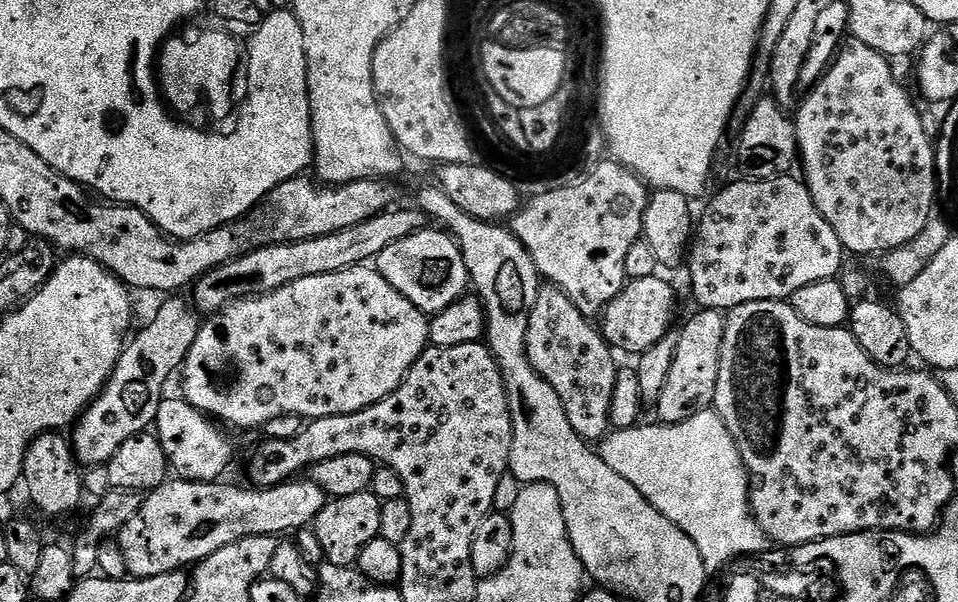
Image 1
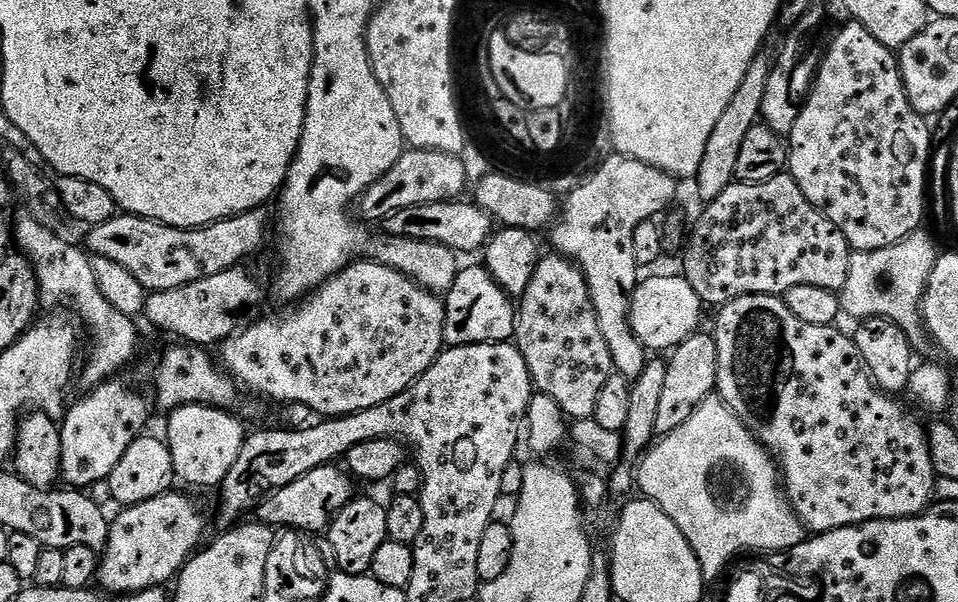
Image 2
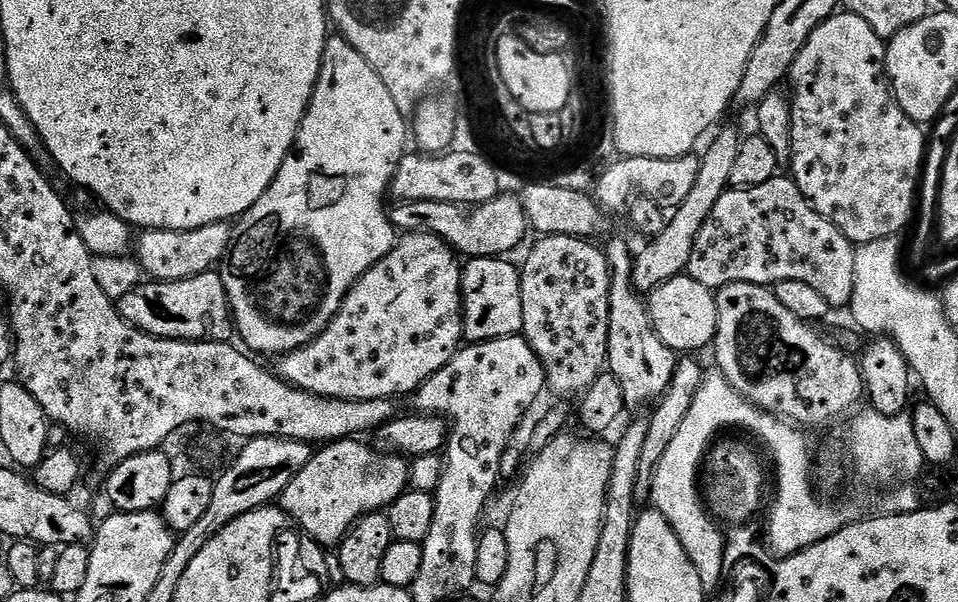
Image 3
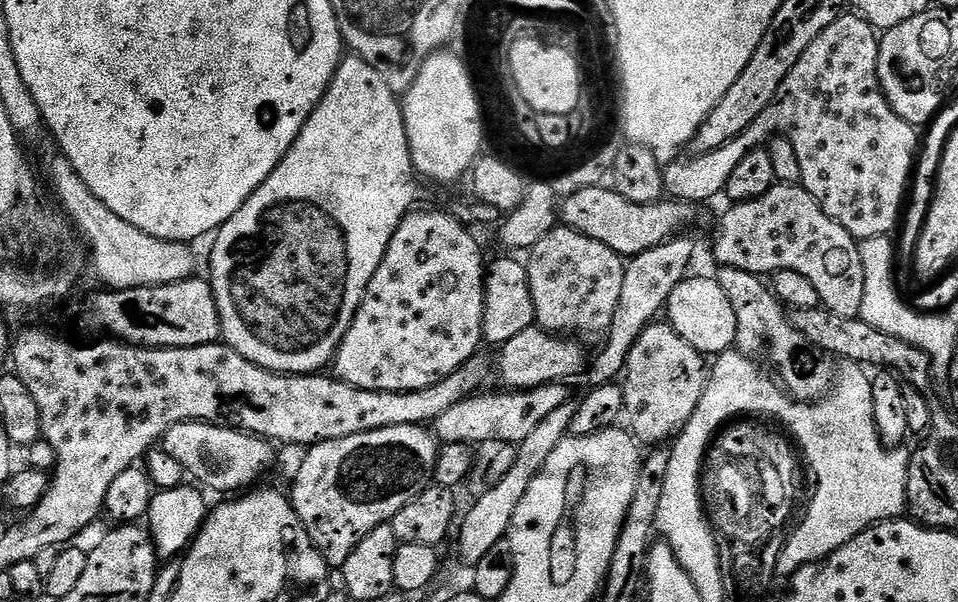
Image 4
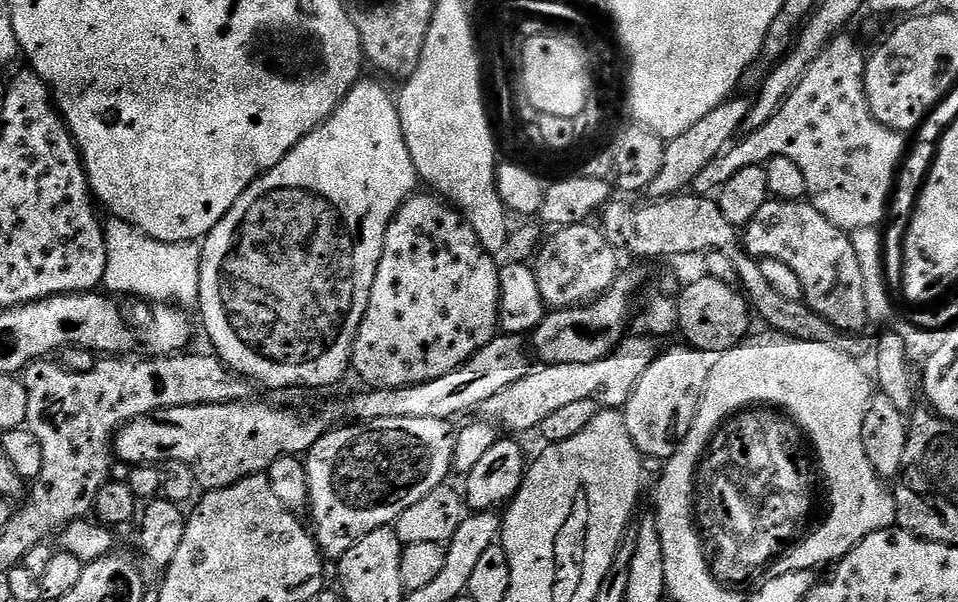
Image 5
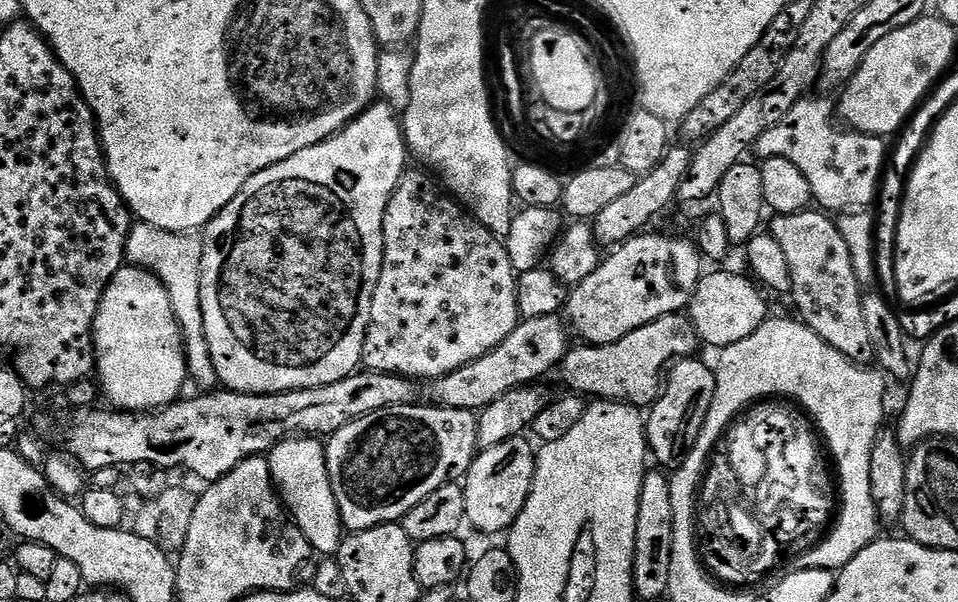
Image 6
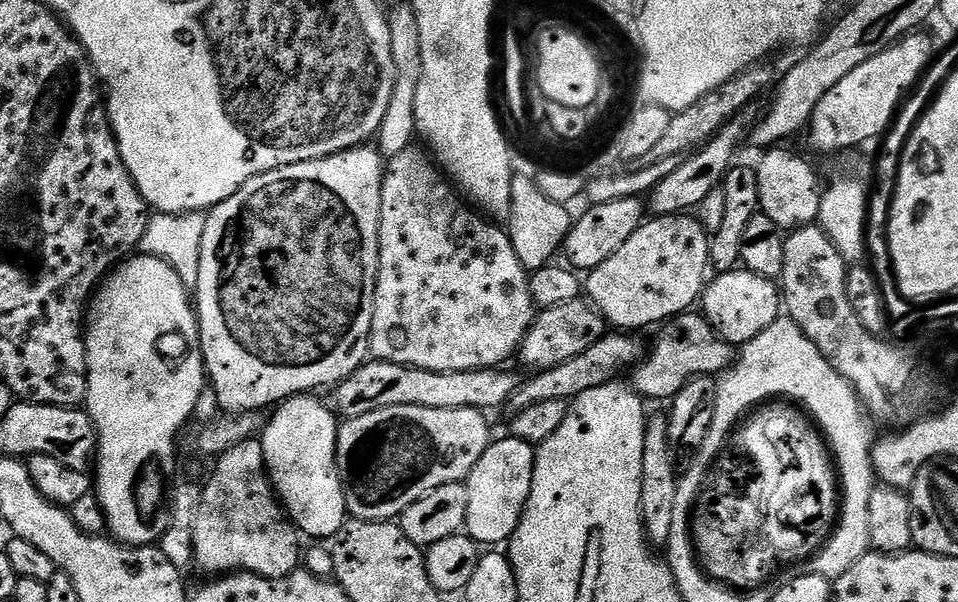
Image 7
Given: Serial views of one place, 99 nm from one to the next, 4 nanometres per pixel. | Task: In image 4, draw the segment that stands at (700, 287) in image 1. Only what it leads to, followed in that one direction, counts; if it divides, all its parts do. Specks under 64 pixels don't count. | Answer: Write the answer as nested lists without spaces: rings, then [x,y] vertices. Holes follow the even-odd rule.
[[[775,183],[762,198],[741,200],[731,205],[732,209],[720,220],[716,228],[716,241],[712,244],[712,256],[720,268],[737,268],[760,276],[760,260],[772,260],[773,269],[785,268],[802,274],[818,290],[823,307],[842,318],[854,318],[862,310],[862,294],[866,290],[866,278],[862,270],[862,254],[859,243],[830,214],[818,206],[816,199],[800,184]]]

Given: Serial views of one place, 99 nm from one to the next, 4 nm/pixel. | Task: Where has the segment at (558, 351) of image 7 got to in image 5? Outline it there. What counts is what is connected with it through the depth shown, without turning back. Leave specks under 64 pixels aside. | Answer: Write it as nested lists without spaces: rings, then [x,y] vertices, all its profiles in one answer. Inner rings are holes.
[[[497,334],[482,350],[473,354],[467,362],[458,370],[450,370],[450,374],[442,374],[442,378],[434,378],[430,382],[421,384],[407,384],[401,388],[368,388],[360,392],[348,404],[348,412],[353,421],[373,420],[374,418],[442,418],[452,420],[463,412],[472,412],[483,409],[484,403],[494,394],[506,390],[506,386],[514,386],[518,378],[522,378],[530,371],[530,352],[526,347],[524,336],[513,336],[511,334]]]

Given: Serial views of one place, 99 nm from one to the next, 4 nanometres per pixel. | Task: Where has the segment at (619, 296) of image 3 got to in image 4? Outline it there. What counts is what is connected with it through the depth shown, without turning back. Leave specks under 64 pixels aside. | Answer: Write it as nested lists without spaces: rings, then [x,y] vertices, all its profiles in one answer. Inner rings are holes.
[[[653,322],[640,331],[624,360],[623,419],[637,441],[660,446],[684,431],[704,393],[706,360],[667,322]]]

